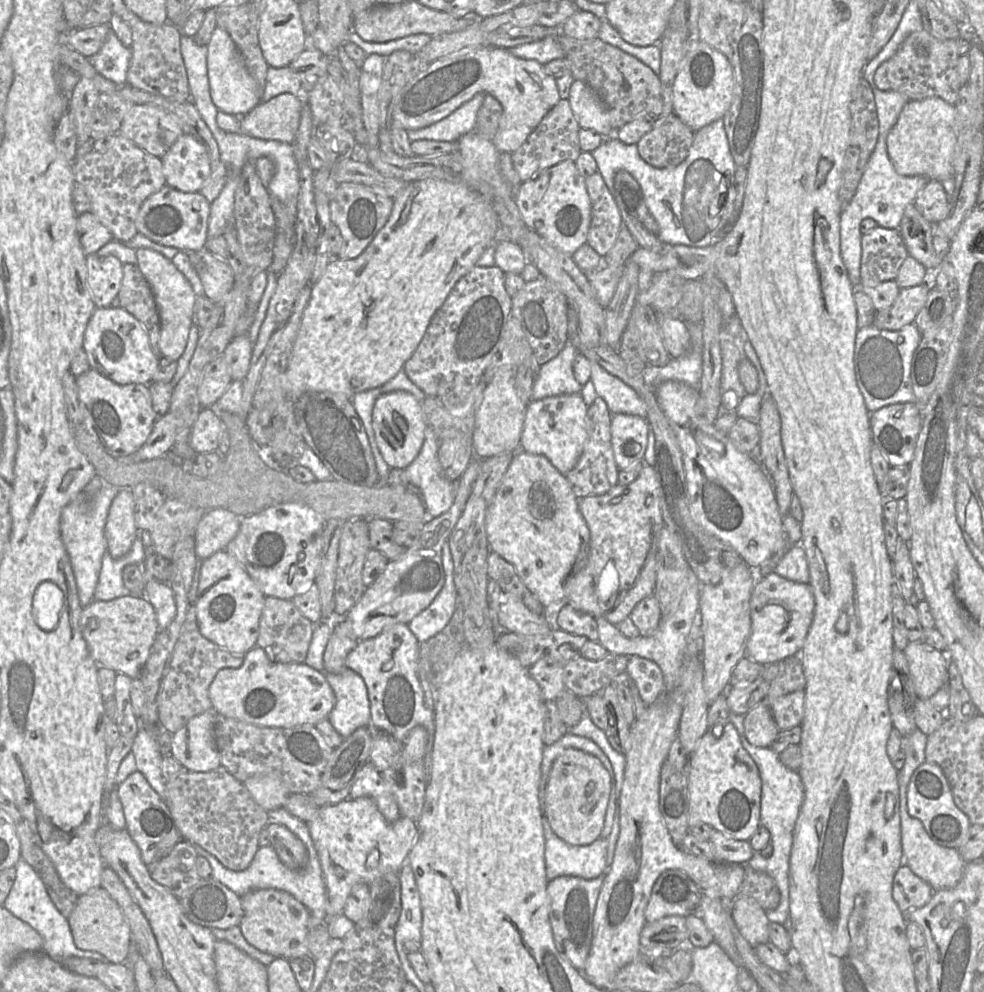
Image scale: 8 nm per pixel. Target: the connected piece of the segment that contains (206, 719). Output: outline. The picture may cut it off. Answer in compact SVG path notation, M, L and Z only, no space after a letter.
M208 710L189 719L173 734L171 756L183 769L209 772L220 766L214 728L217 712Z

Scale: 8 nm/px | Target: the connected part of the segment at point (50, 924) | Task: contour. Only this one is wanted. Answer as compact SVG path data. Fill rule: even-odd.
M20 859L15 865L15 870L16 878L3 903L3 907L15 917L29 924L41 935L43 939L42 951L44 953L61 964L69 957L89 958L96 961L108 962L103 955L95 951L80 950L75 946L68 919L55 907L43 881L27 862Z

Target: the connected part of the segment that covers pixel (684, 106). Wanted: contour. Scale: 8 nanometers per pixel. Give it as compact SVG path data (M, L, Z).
M698 41L685 57L672 87L673 113L694 132L723 119L733 100L734 77L727 57Z

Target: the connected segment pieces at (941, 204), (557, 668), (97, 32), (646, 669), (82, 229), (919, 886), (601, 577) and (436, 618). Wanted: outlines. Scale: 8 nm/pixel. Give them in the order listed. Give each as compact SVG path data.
M929 180L913 203L923 217L934 225L945 219L951 208L951 200L938 180Z
M540 659L528 668L529 675L537 682L544 701L554 700L565 688L563 665Z
M100 24L69 30L64 35L71 48L86 57L91 57L99 52L109 32L109 24Z
M631 656L625 672L634 681L641 699L647 706L665 695L663 673L655 662L639 656Z
M92 211L78 216L77 230L86 256L97 253L114 239L112 233Z
M905 864L896 871L893 885L892 897L902 912L923 907L932 897L932 887L913 873Z
M650 465L630 484L617 484L603 495L579 498L579 510L590 532L589 553L586 565L567 587L563 602L617 626L640 601L653 595L658 538L664 525L661 504L659 478Z
M445 576L445 584L432 603L407 625L420 643L435 636L450 621L457 605L453 576Z

